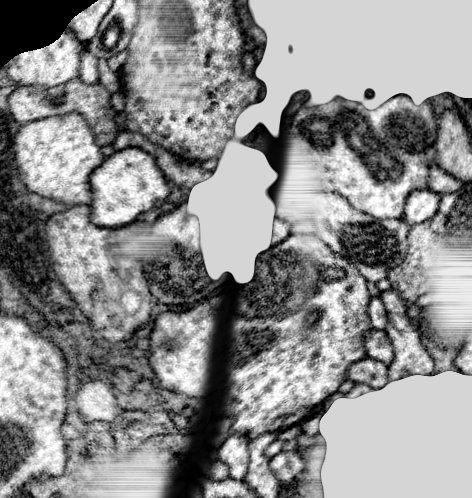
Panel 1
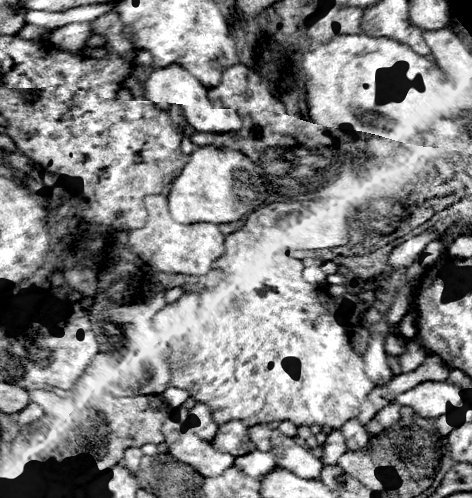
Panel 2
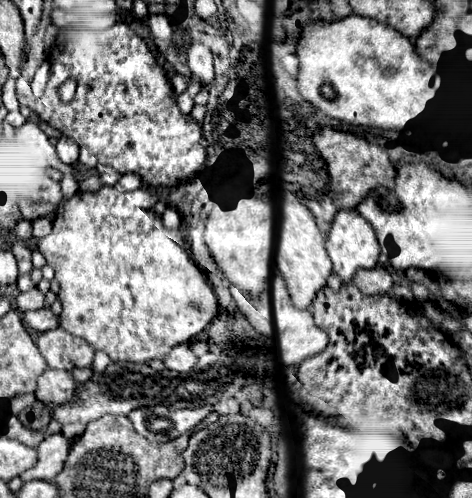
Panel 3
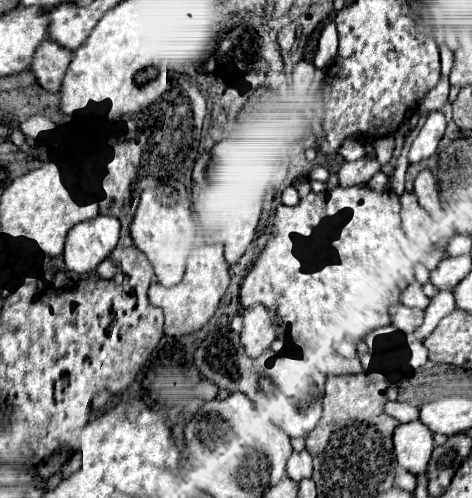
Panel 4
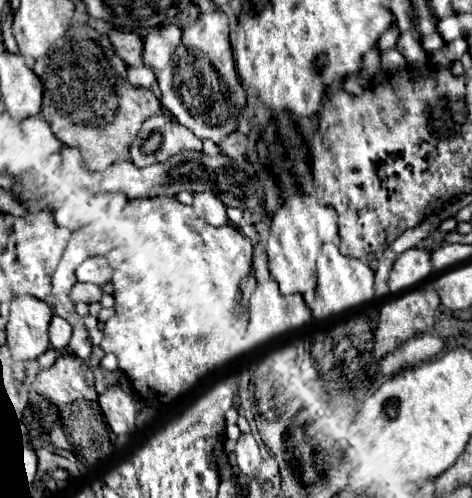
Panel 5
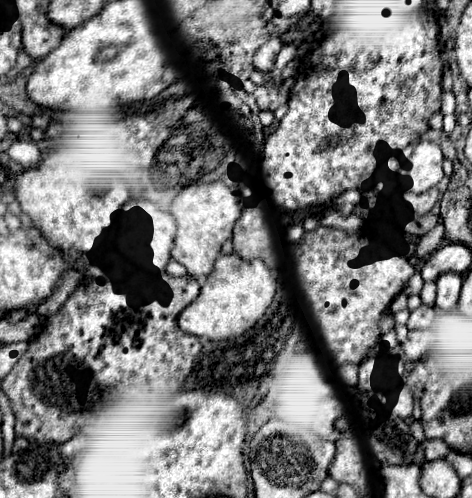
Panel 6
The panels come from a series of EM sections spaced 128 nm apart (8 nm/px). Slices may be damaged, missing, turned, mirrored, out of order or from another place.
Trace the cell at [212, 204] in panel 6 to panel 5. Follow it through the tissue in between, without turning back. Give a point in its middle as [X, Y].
[343, 294]

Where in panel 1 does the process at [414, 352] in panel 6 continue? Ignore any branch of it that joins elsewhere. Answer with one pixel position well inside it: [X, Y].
[378, 347]

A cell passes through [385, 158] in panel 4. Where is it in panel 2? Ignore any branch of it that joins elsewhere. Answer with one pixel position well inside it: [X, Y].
[414, 355]

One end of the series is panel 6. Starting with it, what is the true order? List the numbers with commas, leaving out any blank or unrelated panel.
6, 3, 5, 4, 2, 1

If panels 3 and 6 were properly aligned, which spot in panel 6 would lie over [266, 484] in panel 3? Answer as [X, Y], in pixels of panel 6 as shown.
[242, 490]

